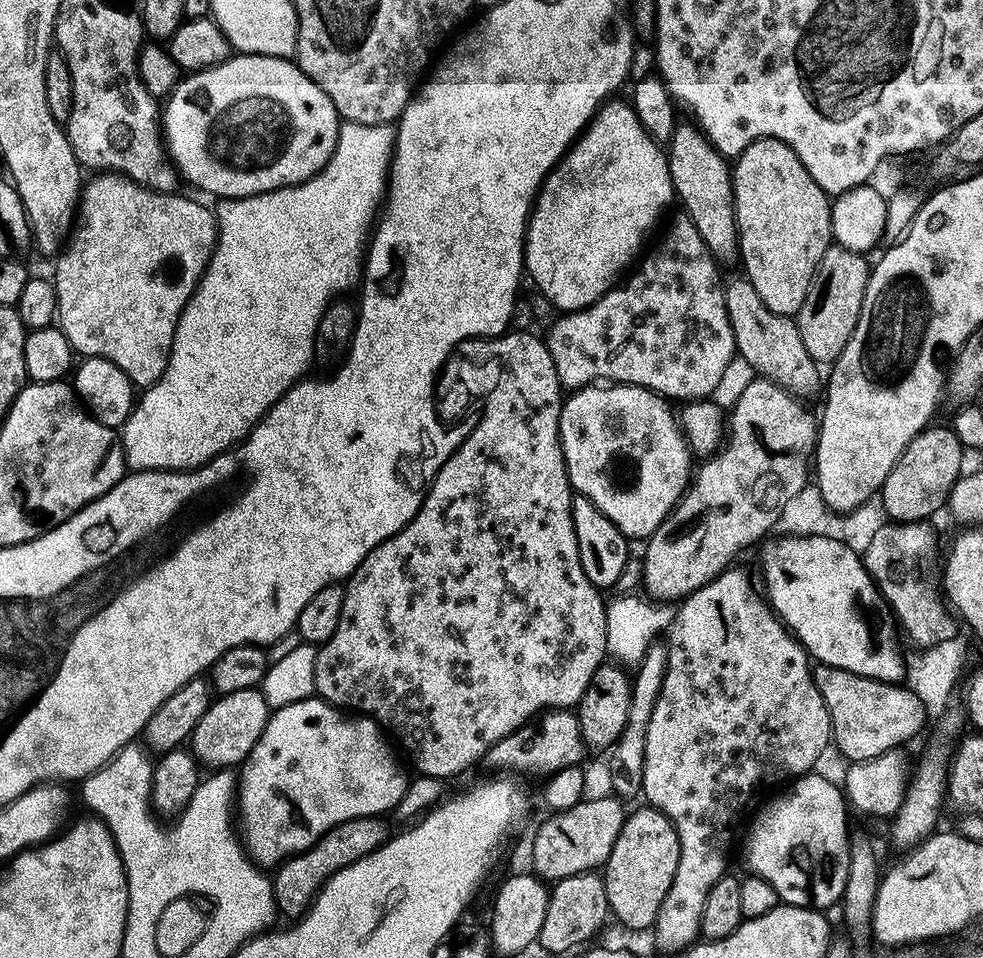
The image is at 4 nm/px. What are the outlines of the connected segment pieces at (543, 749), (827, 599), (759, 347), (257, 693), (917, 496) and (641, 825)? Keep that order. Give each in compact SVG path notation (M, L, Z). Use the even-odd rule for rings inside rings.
M553 708L541 712L528 721L517 732L502 738L488 752L486 764L492 768L509 768L512 772L525 772L528 776L551 778L562 769L585 762L584 739L575 711L567 708Z
M781 535L777 539L769 539L759 549L760 572L764 575L763 591L773 612L779 616L784 627L804 645L809 657L813 661L850 670L854 674L862 674L866 678L887 684L901 683L906 671L906 659L904 660L904 652L900 649L901 637L894 617L880 595L880 589L866 570L861 553L853 546L844 546L841 541L826 536Z
M747 278L727 281L724 284L724 301L730 314L730 326L734 330L734 342L739 359L753 368L757 377L772 380L797 398L809 398L822 388L822 368L802 346L802 334L791 316L776 314L770 310Z
M259 687L217 695L206 714L202 714L202 722L198 722L192 732L190 751L201 765L208 767L209 764L212 770L235 769L243 765L250 750L254 750L258 738L262 738L262 730L266 730L269 715L270 701Z
M929 426L919 432L906 446L896 465L886 474L880 487L879 499L884 499L884 512L889 521L897 524L918 524L931 521L936 511L948 503L948 495L954 482L965 471L966 449L950 426Z
M643 806L637 812L629 811L614 842L610 856L603 864L602 875L606 886L606 898L611 915L616 916L628 928L648 928L655 925L658 918L658 910L674 882L674 870L678 870L678 858L680 857L680 839L676 833L676 827L666 814L651 806Z

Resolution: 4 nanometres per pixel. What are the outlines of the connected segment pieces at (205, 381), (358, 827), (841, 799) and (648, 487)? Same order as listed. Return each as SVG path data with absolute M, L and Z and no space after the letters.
M344 122L340 125L338 143L330 162L316 176L311 176L301 184L291 184L288 188L279 188L273 192L263 192L253 196L244 196L241 200L221 199L215 205L216 214L216 248L208 263L208 269L198 282L188 305L180 311L178 326L172 343L172 353L168 359L166 370L159 380L149 388L143 389L144 396L135 401L132 412L122 427L122 443L127 467L132 470L191 470L199 468L220 456L228 449L236 447L263 416L268 415L272 405L292 389L293 384L305 375L304 372L313 363L315 350L315 334L319 320L325 308L335 301L347 288L355 289L362 276L364 257L370 243L370 233L378 219L382 201L386 196L392 150L396 146L396 129L392 124L353 124Z
M363 816L350 822L342 822L331 828L314 846L297 856L291 856L275 869L271 877L272 893L276 899L276 911L281 917L299 918L308 910L308 905L316 897L320 887L338 870L350 866L358 858L370 854L375 848L381 848L390 832L384 829L385 821L379 816Z
M805 773L797 777L786 792L761 810L748 838L746 858L749 871L770 882L781 903L799 908L829 910L833 904L835 907L841 901L848 880L850 825L846 818L848 804L841 787L818 773Z
M609 383L607 386L577 388L569 396L572 397L570 397L569 400L567 397L560 405L560 448L564 452L568 480L572 483L573 489L575 489L579 495L585 496L590 502L594 502L594 506L598 506L598 510L602 510L602 514L606 514L606 518L610 518L610 522L614 522L614 526L618 526L618 530L624 533L625 536L629 538L635 538L635 536L647 538L651 536L652 531L654 531L654 529L668 517L668 513L679 504L685 488L687 488L690 483L690 468L688 472L690 449L687 440L684 438L677 413L675 411L671 412L671 410L668 409L670 404L665 397L656 395L656 393L651 392L649 388L634 386L633 384Z

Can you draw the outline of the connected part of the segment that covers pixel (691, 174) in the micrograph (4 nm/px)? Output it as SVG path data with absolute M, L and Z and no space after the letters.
M677 123L667 149L670 178L675 199L680 200L683 211L698 226L698 234L706 242L712 257L721 265L736 264L740 259L740 235L734 210L732 168L723 154L712 147L708 137L695 123Z

